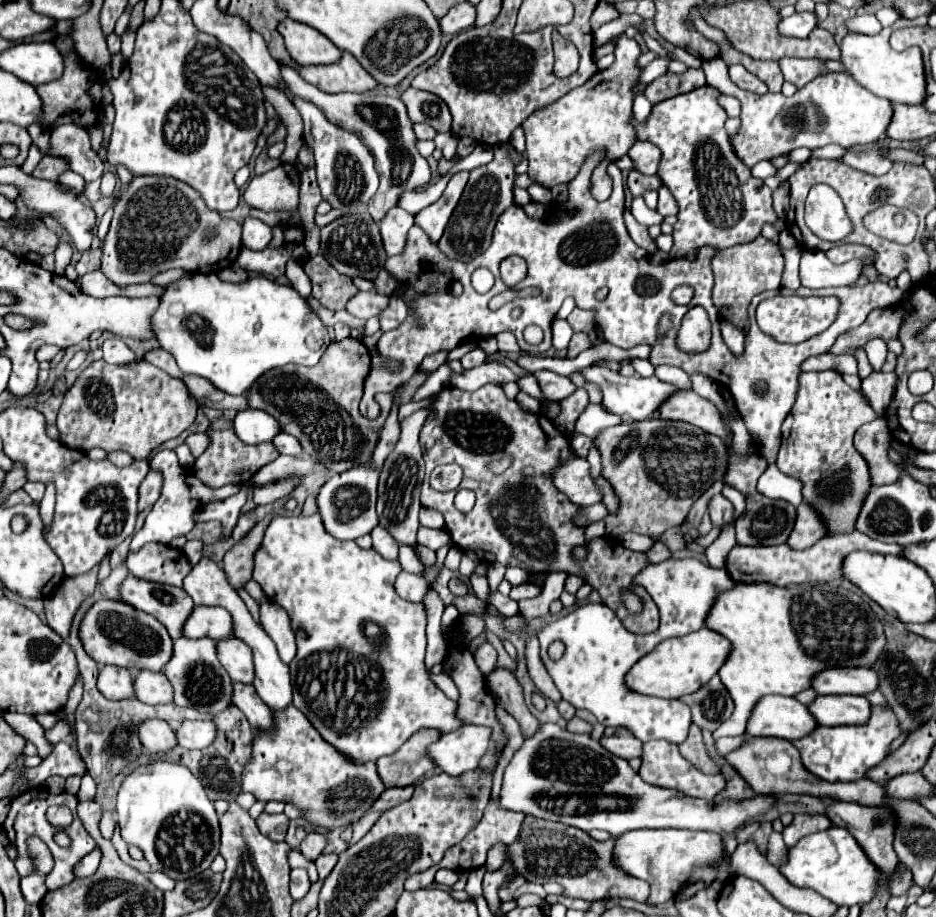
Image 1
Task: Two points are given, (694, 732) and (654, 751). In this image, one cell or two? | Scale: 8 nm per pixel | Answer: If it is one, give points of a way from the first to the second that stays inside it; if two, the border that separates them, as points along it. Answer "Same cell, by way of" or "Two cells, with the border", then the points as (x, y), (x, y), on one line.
Two cells, with the border (679, 747), (681, 756), (691, 762), (703, 774), (717, 775), (721, 773)

